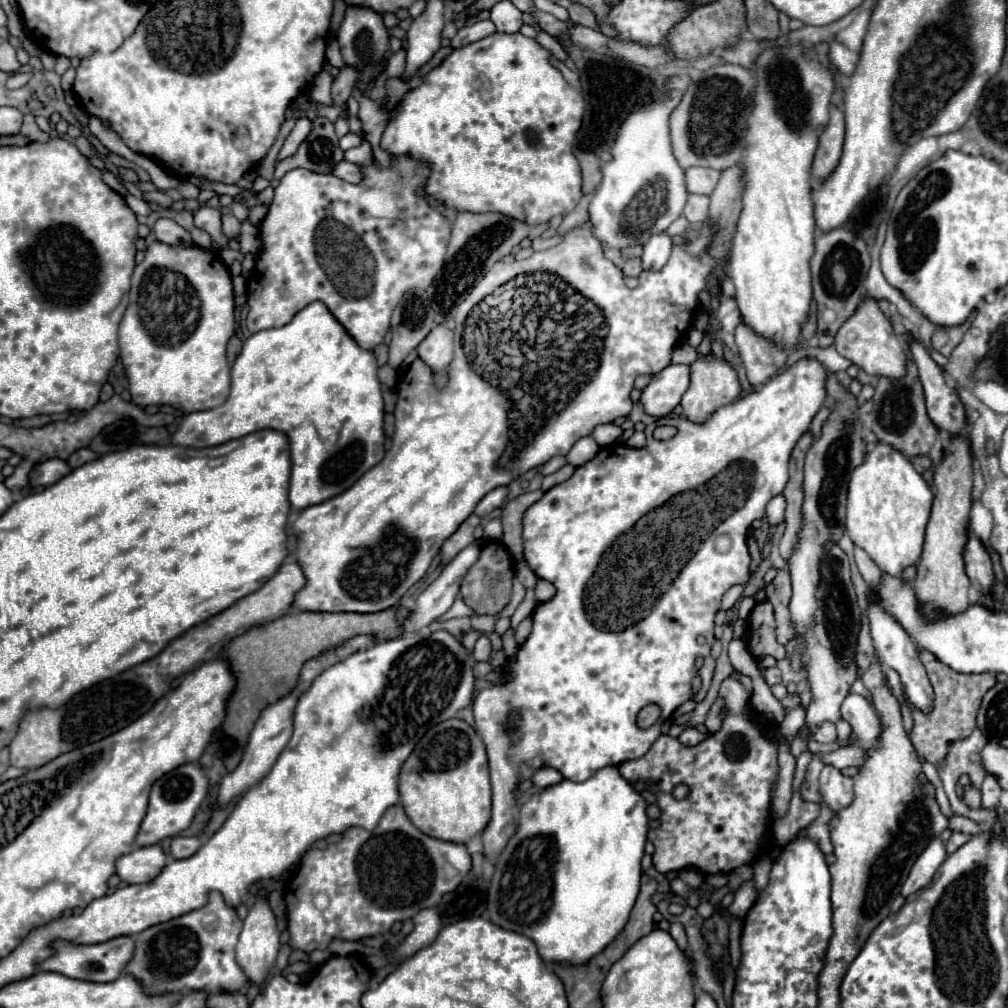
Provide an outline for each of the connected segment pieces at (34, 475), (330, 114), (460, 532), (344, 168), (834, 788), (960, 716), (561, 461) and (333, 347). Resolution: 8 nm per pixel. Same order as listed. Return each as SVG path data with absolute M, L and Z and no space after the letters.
M53 458L53 460L47 460L43 464L37 464L33 468L33 472L29 474L29 482L31 482L31 486L49 486L49 484L59 482L69 472L71 472L71 468L65 460Z
M343 66L339 76L333 82L333 104L331 106L321 106L317 108L317 114L325 114L331 122L335 122L339 118L339 114L345 110L347 100L351 96L351 88L357 82L357 70L353 70L351 66Z
M471 514L459 528L453 536L449 536L441 548L441 556L443 556L443 562L449 562L457 556L459 550L463 550L465 546L469 546L473 542L473 530L475 526L481 522L481 518L477 514Z
M345 160L335 166L333 174L337 174L339 178L343 178L343 180L347 180L347 182L353 182L353 184L359 184L359 182L365 178L363 170L361 170L357 164L351 164L351 162L345 162Z
M825 766L819 782L823 800L833 808L833 812L841 810L841 806L849 806L853 800L853 780L849 776L843 776L837 768Z
M919 648L919 658L921 658L923 666L927 668L927 676L935 690L935 700L933 700L931 712L923 712L909 702L907 694L903 694L905 702L911 710L911 716L913 716L913 728L909 732L909 738L921 760L931 762L933 766L939 766L949 752L949 744L955 740L967 738L975 730L975 716L977 716L979 704L981 704L981 698L985 696L985 692L991 686L995 686L995 678L989 672L983 672L983 674L955 672L953 668L945 666L941 660L937 660L933 654L929 654L923 648Z
M561 456L561 458L551 458L545 466L541 466L539 468L539 472L541 472L541 476L549 476L549 474L553 474L553 472L557 472L561 466L565 466L567 464L567 460Z
M323 302L303 308L289 324L261 330L249 336L241 354L231 366L231 394L221 408L187 414L175 430L171 444L185 448L209 448L229 440L243 438L255 430L277 430L287 434L291 448L291 510L303 510L321 504L349 490L361 474L379 464L385 456L383 444L383 396L377 380L375 356L349 338L343 326L329 314Z

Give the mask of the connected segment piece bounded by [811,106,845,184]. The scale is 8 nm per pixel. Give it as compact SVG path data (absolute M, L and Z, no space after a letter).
M831 106L831 120L819 138L819 148L811 168L813 182L821 184L833 174L843 154L843 140L845 140L843 112L837 106Z

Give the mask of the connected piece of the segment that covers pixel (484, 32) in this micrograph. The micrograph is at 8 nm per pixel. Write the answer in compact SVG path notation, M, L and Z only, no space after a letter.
M481 20L481 22L475 22L471 26L461 28L455 34L455 38L451 40L451 46L453 48L463 48L463 46L467 46L471 42L477 42L477 40L481 40L485 36L491 36L493 32L495 32L495 24L491 20Z

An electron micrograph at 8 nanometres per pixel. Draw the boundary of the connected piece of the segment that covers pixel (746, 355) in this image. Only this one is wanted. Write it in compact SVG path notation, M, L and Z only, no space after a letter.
M743 320L735 328L735 342L751 386L765 384L787 360L783 348L779 348L773 340L757 334Z

